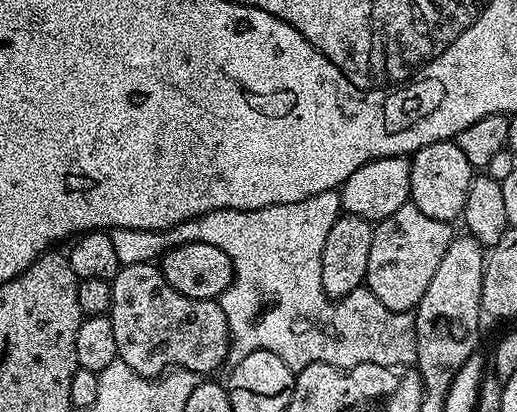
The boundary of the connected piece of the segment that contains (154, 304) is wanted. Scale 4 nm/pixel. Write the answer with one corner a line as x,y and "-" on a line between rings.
155,262
126,264
110,280
112,284
112,304
107,316
114,325
114,337
118,344
118,357
134,373
147,379
155,379
173,369
193,371
202,377
208,377
211,371
225,366
228,349
232,346
232,335
228,331
228,322
215,299
195,299
182,297
182,293
171,287
163,276
161,268

